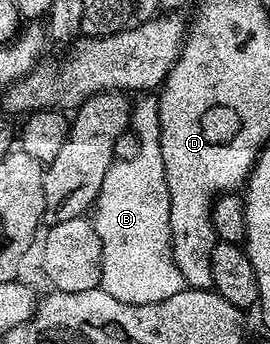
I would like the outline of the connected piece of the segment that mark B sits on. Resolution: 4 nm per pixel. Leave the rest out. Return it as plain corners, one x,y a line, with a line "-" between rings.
147,91
134,98
129,109
129,133
135,136
139,146
132,157
120,156
105,171
105,183
101,183
99,198
93,209
93,222
101,241
101,287
113,299
130,305
161,303
185,288
181,271
173,263
171,254
171,228
169,227
169,187
165,180
165,163
161,159
161,123
159,122
159,98

